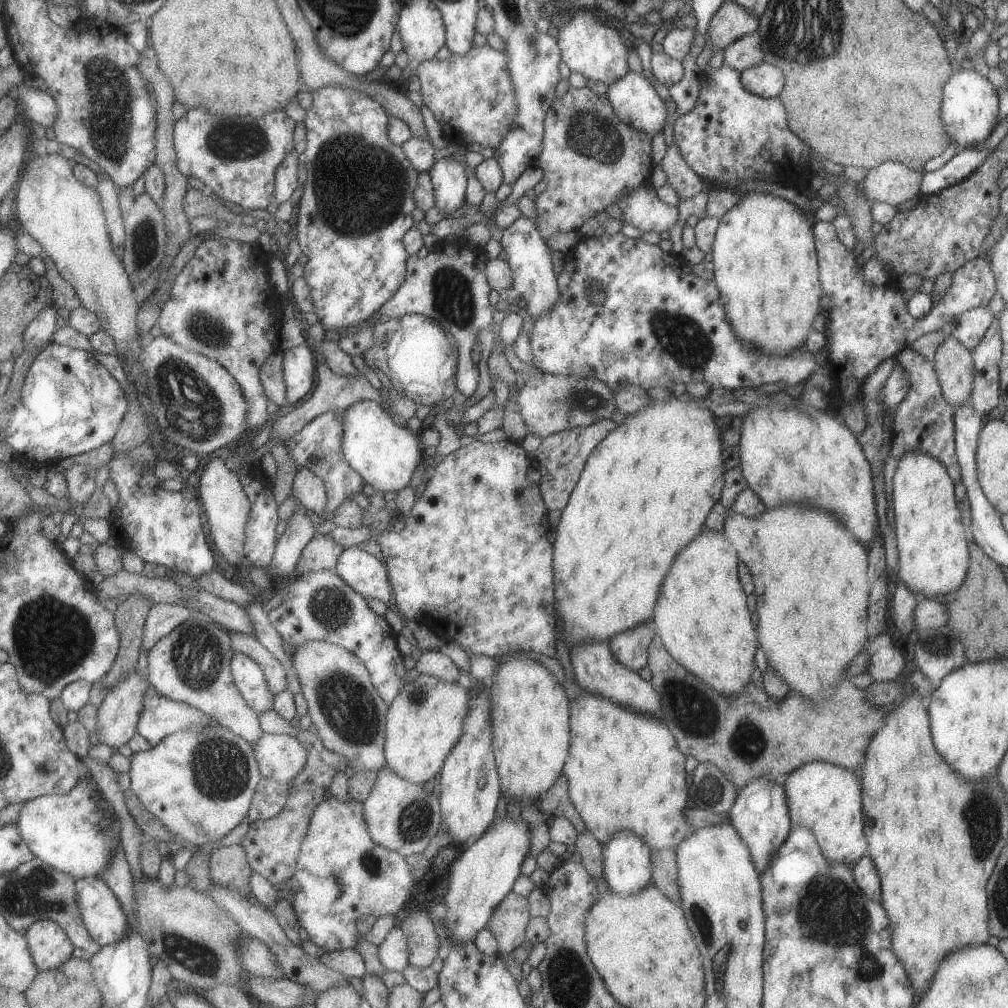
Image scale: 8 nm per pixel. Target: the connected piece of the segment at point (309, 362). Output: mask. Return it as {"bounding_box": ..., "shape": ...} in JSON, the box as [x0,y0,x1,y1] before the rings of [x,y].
{"bounding_box":[282,344,315,404],"shape":[[[307,344],[291,347],[283,352],[282,375],[287,403],[295,404],[313,388],[315,369],[314,353]]]}

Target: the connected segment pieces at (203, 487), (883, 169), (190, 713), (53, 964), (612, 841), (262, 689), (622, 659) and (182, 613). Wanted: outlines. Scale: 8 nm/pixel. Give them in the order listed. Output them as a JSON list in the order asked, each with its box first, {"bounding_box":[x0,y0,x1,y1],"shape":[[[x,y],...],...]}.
[{"bounding_box":[198,458,251,564],"shape":[[[214,458],[206,464],[200,474],[198,494],[200,507],[207,517],[213,546],[229,564],[239,564],[241,558],[245,557],[244,528],[249,518],[251,503],[245,496],[237,475],[225,467],[225,461]]]},{"bounding_box":[859,161,923,208],"shape":[[[885,161],[872,169],[859,184],[867,200],[879,201],[897,208],[920,194],[923,171],[908,169],[897,161]]]},{"bounding_box":[136,687,211,747],"shape":[[[150,687],[142,698],[136,732],[152,747],[174,732],[201,729],[211,722],[209,715],[192,706],[169,700]]]},{"bounding_box":[23,920,74,971],"shape":[[[52,920],[35,921],[23,933],[31,960],[39,971],[57,968],[71,957],[74,946]]]},{"bounding_box":[602,831,652,895],"shape":[[[618,831],[602,846],[603,879],[615,894],[634,895],[652,884],[650,848],[628,831]]]},{"bounding_box":[230,652,273,714],"shape":[[[233,652],[230,669],[238,693],[255,714],[271,709],[273,695],[267,688],[261,667],[254,660],[243,653]]]},{"bounding_box":[607,625,653,672],"shape":[[[637,625],[612,636],[607,643],[615,659],[628,669],[639,672],[646,665],[652,636],[653,632],[649,632],[645,625]]]},{"bounding_box":[140,603,192,652],"shape":[[[153,603],[144,622],[140,650],[147,652],[157,640],[192,614],[187,607],[177,603]]]}]

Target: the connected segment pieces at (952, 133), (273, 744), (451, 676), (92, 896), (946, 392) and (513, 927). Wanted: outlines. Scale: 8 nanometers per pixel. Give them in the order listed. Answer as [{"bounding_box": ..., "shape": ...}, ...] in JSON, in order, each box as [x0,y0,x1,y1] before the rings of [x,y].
[{"bounding_box":[940,67,998,151],"shape":[[[960,67],[953,71],[942,90],[940,122],[950,142],[953,142],[959,151],[973,149],[983,144],[983,140],[991,134],[998,120],[998,96],[993,85],[974,69]]]},{"bounding_box":[253,733,306,784],"shape":[[[263,733],[253,744],[261,779],[273,779],[287,784],[299,774],[306,763],[305,747],[286,734]]]},{"bounding_box":[414,650,464,683],"shape":[[[423,650],[416,660],[414,670],[450,683],[464,682],[460,670],[455,666],[455,663],[448,656],[439,652],[439,650]]]},{"bounding_box":[74,877,126,946],"shape":[[[97,877],[74,880],[76,905],[85,930],[100,946],[120,941],[126,933],[126,918],[111,889]]]},{"bounding_box":[932,336,974,408],"shape":[[[946,336],[932,361],[945,402],[952,408],[969,405],[974,371],[970,350],[956,338]]]},{"bounding_box":[486,890,530,956],"shape":[[[512,890],[502,898],[486,922],[486,929],[495,937],[499,956],[511,953],[526,943],[526,924],[530,919],[527,899],[517,896]]]}]

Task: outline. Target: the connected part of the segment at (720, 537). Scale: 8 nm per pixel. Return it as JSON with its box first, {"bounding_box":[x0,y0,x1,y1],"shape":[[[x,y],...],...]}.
{"bounding_box":[653,530,758,698],"shape":[[[702,530],[673,559],[653,609],[655,630],[669,656],[725,698],[739,694],[751,682],[753,656],[758,646],[757,630],[751,624],[751,611],[737,576],[740,564],[733,545],[723,532]]]}

